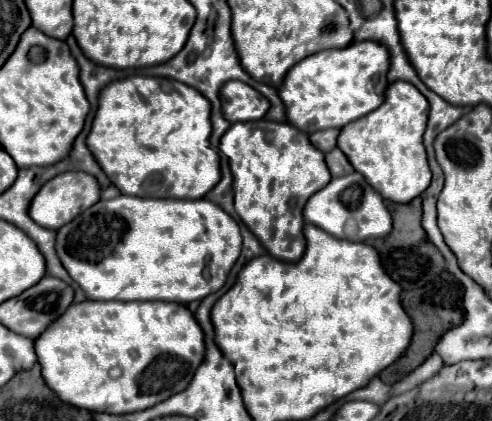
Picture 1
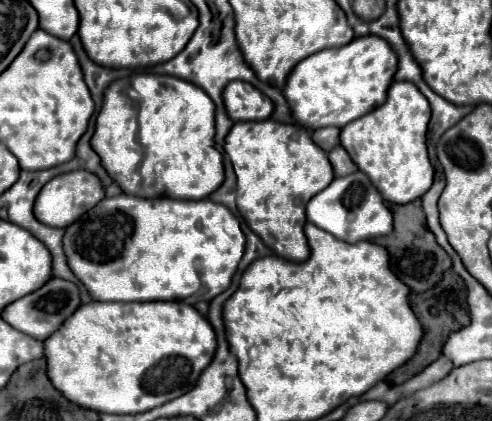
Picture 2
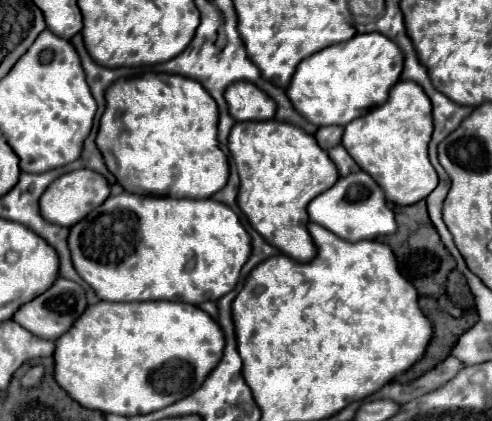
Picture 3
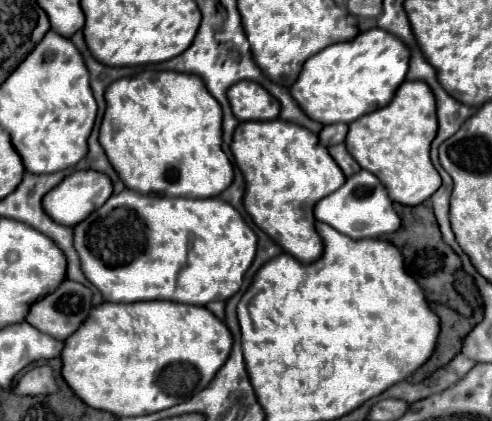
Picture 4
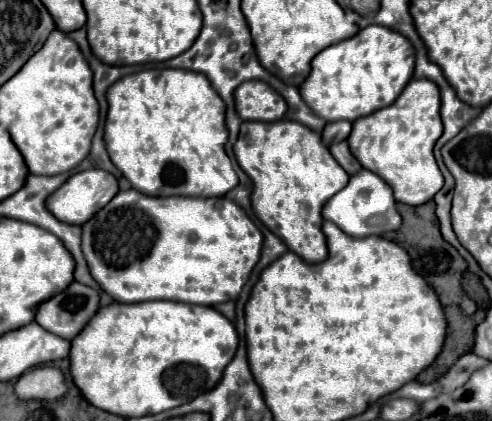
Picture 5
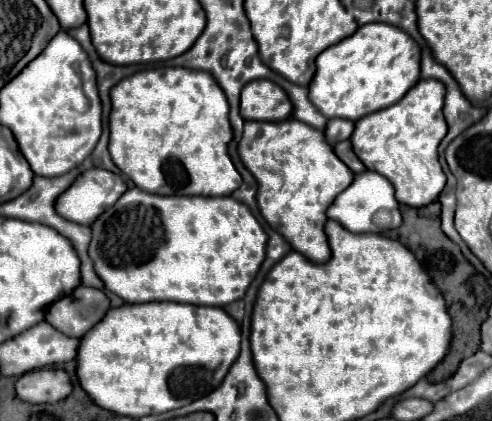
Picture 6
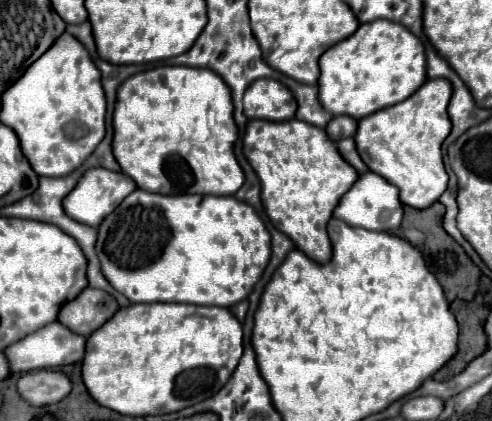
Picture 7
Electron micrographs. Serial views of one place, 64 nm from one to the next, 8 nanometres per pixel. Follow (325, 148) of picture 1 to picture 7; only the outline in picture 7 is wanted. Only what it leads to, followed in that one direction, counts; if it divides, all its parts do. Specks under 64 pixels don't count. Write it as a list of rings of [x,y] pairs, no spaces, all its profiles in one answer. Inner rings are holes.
[[[334,116],[334,118],[328,122],[326,132],[328,132],[328,136],[330,136],[334,142],[338,142],[338,140],[342,140],[342,138],[354,136],[356,128],[358,128],[358,120],[352,120],[350,116]]]

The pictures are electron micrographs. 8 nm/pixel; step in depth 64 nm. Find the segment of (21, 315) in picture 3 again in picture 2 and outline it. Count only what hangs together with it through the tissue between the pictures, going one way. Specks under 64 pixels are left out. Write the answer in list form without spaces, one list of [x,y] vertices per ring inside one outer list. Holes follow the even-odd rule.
[[[52,278],[48,280],[48,284],[44,284],[44,288],[16,300],[14,304],[10,304],[2,318],[12,324],[14,328],[18,328],[20,332],[36,338],[36,340],[46,340],[50,338],[64,322],[66,318],[70,318],[78,308],[80,308],[80,290],[74,282],[68,282],[68,280],[62,280],[62,278]]]

